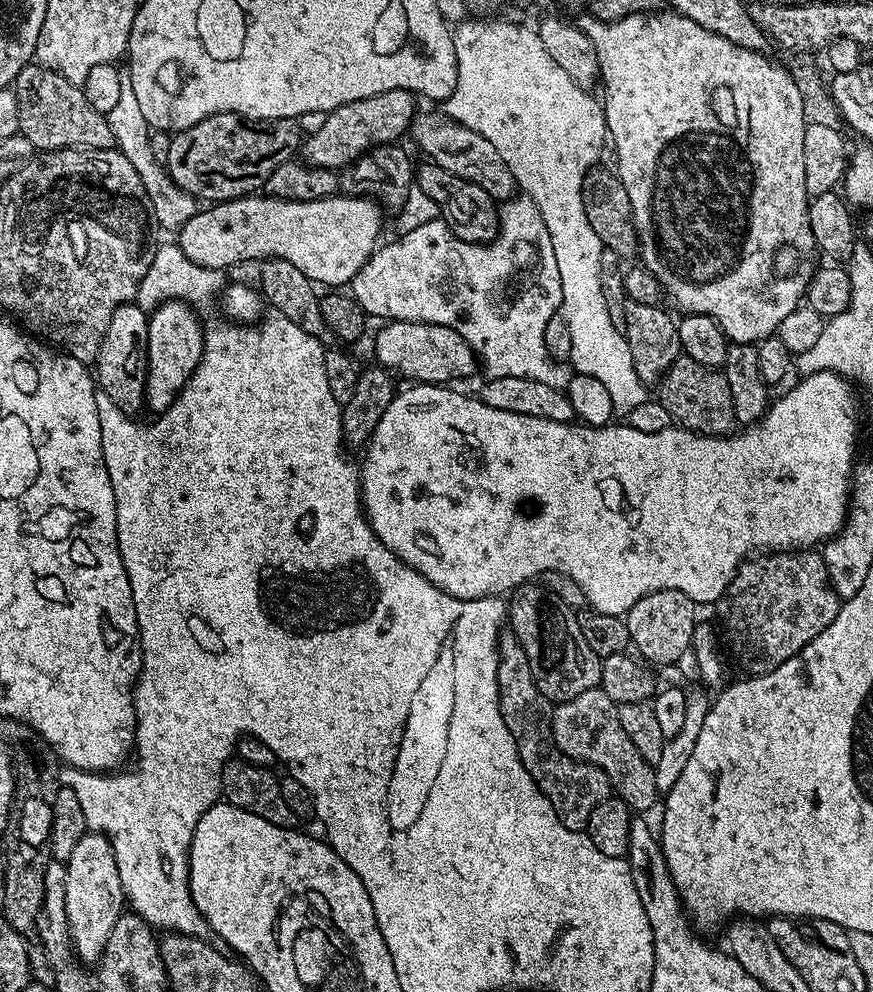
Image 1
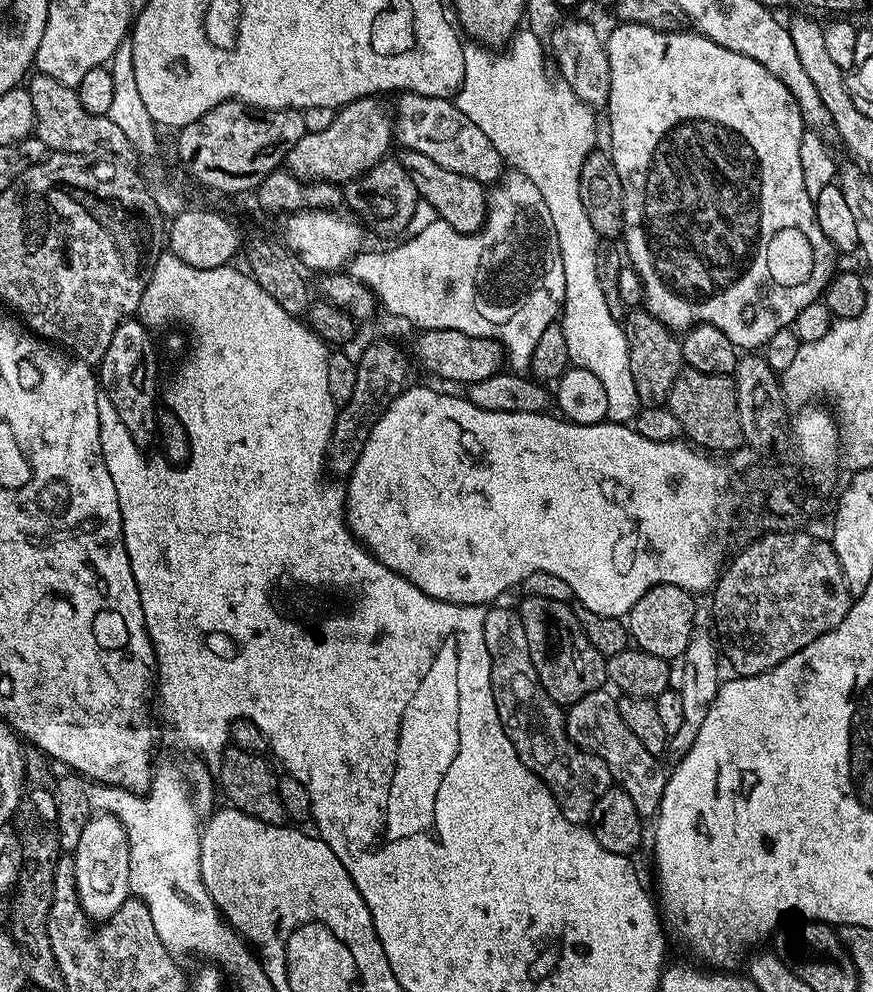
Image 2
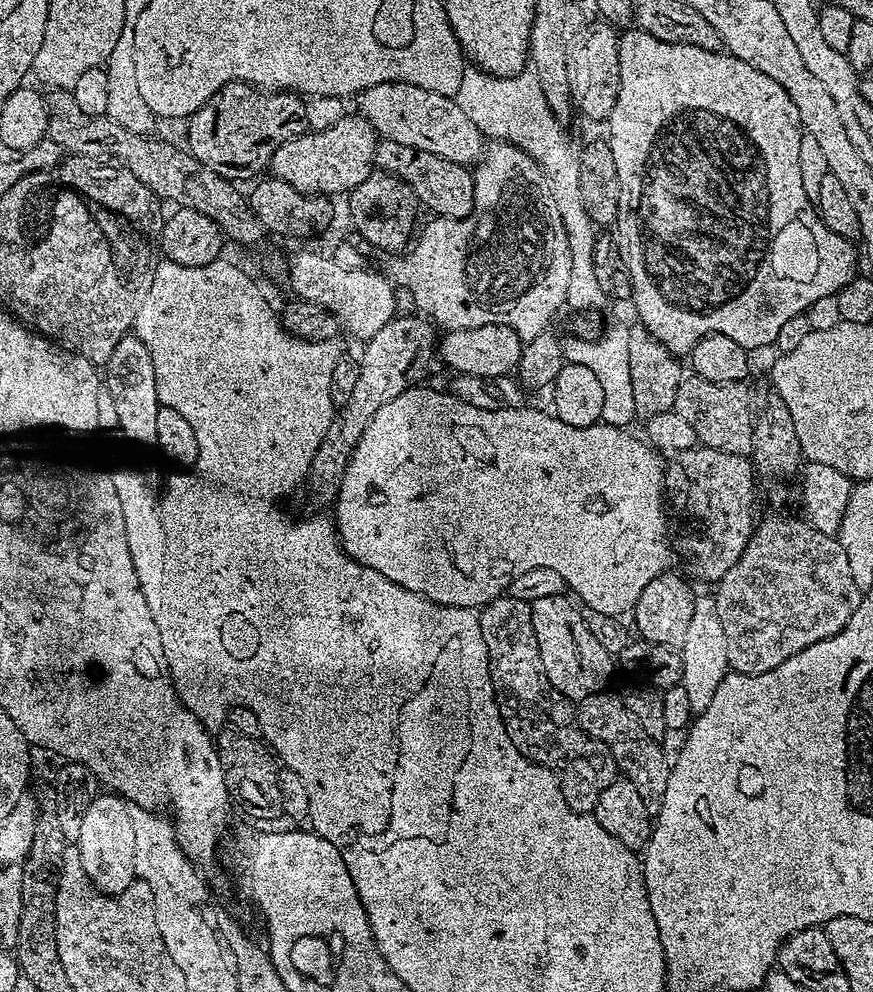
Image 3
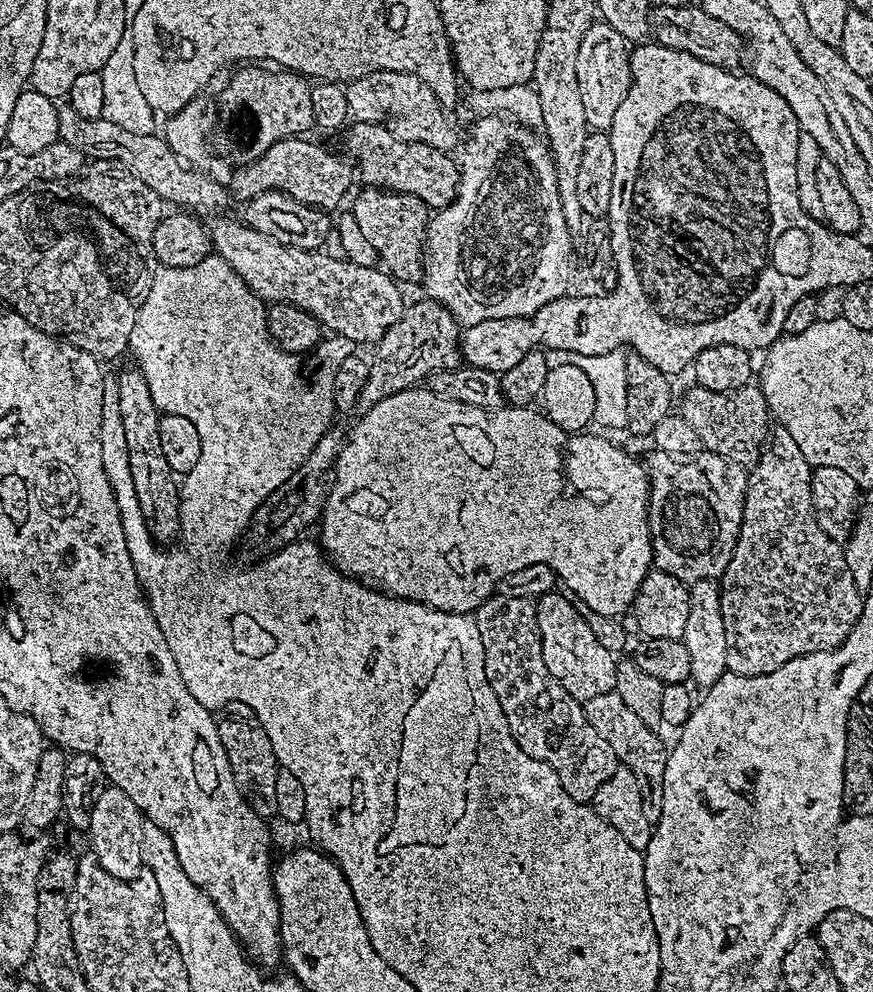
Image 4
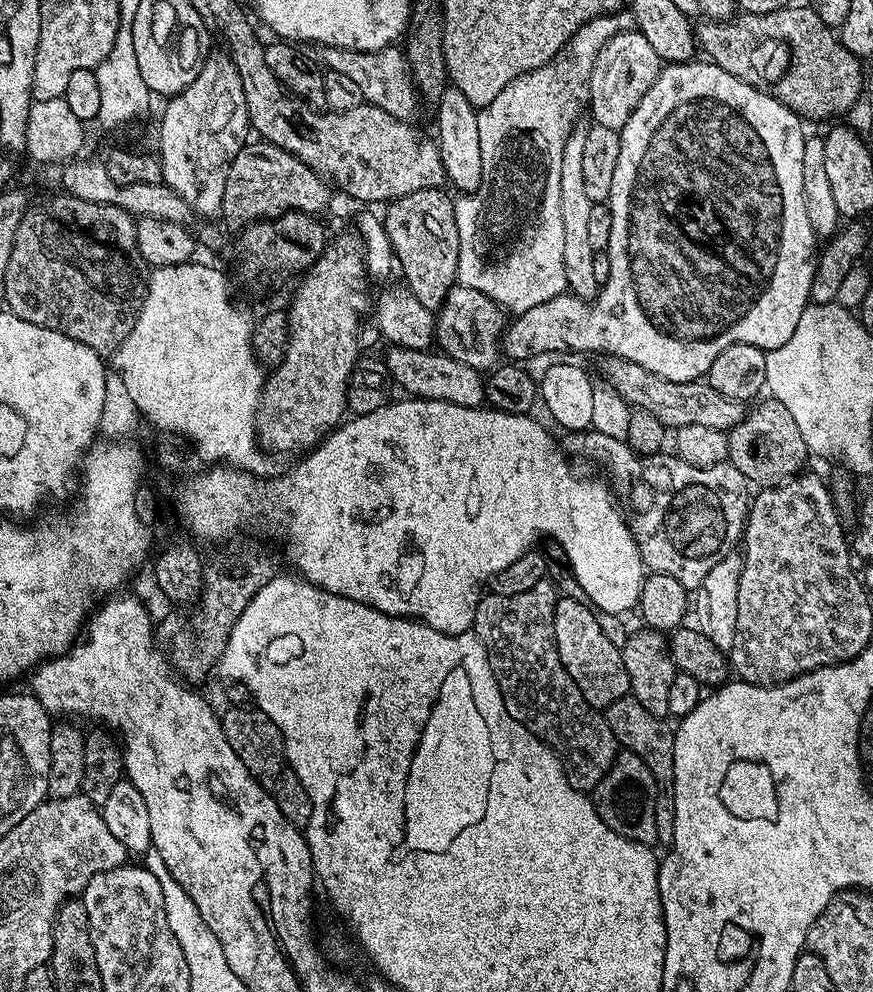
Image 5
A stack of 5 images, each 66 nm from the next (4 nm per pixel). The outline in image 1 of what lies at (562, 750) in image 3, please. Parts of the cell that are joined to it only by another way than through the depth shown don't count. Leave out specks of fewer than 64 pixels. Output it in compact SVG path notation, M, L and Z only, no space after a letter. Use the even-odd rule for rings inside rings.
M511 630L501 631L500 642L496 645L498 654L498 694L500 695L500 713L506 722L506 730L514 738L518 754L526 766L526 770L536 778L536 785L546 794L550 806L558 814L562 826L575 832L584 832L588 826L588 819L602 801L609 799L610 781L604 769L595 762L585 762L580 758L565 756L552 740L552 721L550 719L550 704L538 690L534 682L534 674L530 670L530 662L525 651L518 642L518 638Z

